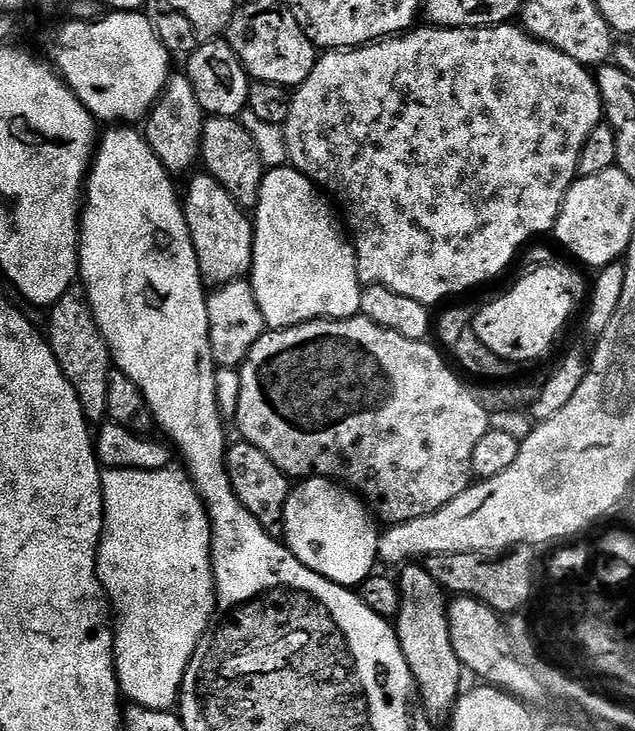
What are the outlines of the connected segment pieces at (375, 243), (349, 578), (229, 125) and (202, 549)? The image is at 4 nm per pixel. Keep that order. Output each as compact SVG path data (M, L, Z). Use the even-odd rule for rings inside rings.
M515 23L496 24L492 28L423 27L377 40L362 48L325 51L317 59L314 70L310 70L310 78L292 92L290 118L286 118L282 127L288 147L288 164L310 178L338 205L356 250L361 285L386 286L386 290L394 290L394 294L406 294L406 298L414 298L414 302L435 306L502 275L511 266L512 259L521 255L520 247L527 240L555 229L564 196L578 178L582 146L586 146L586 138L594 134L605 114L595 75L583 64L574 62L570 54L562 54L562 50L534 39Z
M311 476L289 491L282 540L302 566L343 588L355 589L378 564L381 533L375 523L368 505L355 492L334 480Z
M208 116L205 119L200 143L200 160L202 165L204 164L203 171L223 186L226 194L234 198L239 208L255 209L266 169L254 146L254 138L246 134L239 119L230 116Z
M171 467L158 470L138 470L137 468L104 468L101 471L102 494L104 495L104 533L100 535L100 548L96 551L96 573L108 596L108 603L114 613L114 647L116 650L116 677L120 691L128 696L137 708L149 708L155 712L167 712L177 707L180 689L184 687L184 672L192 661L200 639L208 633L214 617L217 615L216 583L212 573L212 523L208 520L208 511L200 499L187 471L172 472Z

